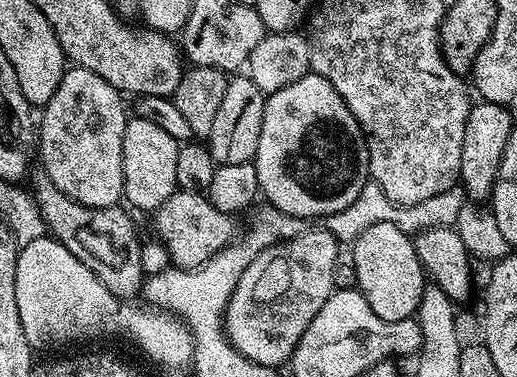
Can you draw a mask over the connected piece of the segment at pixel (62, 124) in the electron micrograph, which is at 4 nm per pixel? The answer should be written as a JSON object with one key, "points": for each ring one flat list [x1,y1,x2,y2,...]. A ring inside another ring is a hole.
{"points":[[72,66,65,71,62,82,58,82,58,90,54,90,54,98,49,104,43,105,41,115,38,120,38,160,44,163,42,168,43,175,50,178,50,182,54,182,54,186,58,186,58,190,62,190,62,194,69,196,71,200,77,200,80,204,85,204,91,208,114,208,121,203,124,195,124,175,122,174,122,138,124,137,124,128,128,125,130,119,129,113,124,113,124,104,122,101,122,93,114,86,110,86,110,82,106,82,106,78,98,78,98,74,94,74,94,70,86,70,79,66]]}

